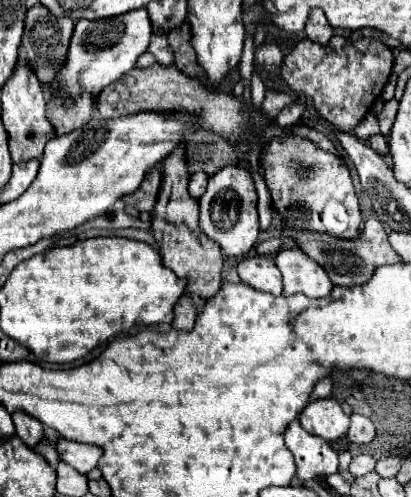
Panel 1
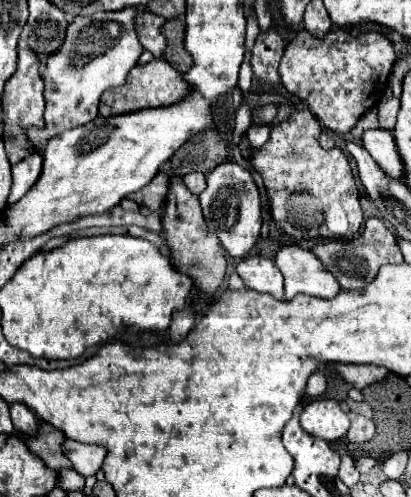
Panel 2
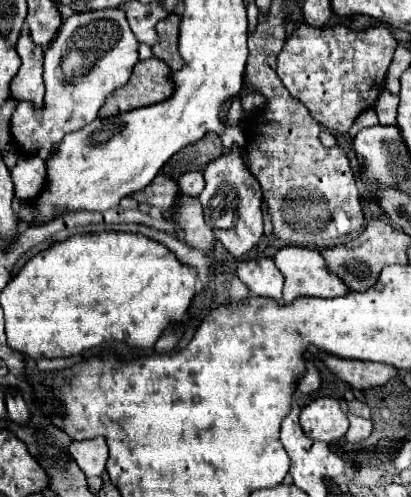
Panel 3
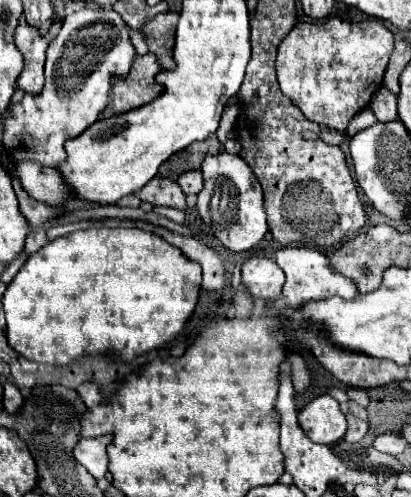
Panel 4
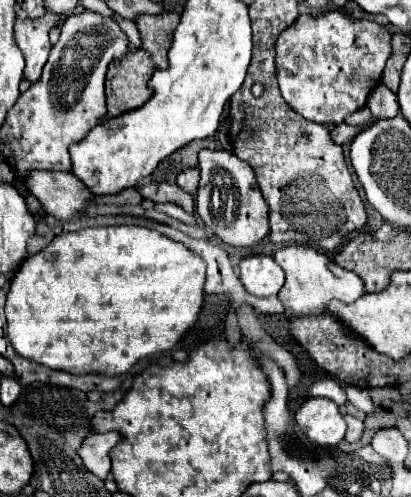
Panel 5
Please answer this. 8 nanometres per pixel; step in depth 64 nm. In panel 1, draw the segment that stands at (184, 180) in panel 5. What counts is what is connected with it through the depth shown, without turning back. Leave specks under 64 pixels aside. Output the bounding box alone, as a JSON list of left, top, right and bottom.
[188,172,208,198]

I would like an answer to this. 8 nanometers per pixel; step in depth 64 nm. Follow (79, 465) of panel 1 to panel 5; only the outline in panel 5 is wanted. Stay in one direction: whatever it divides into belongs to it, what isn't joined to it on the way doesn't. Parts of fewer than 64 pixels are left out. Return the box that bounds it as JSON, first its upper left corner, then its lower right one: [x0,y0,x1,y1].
[78,432,122,480]

